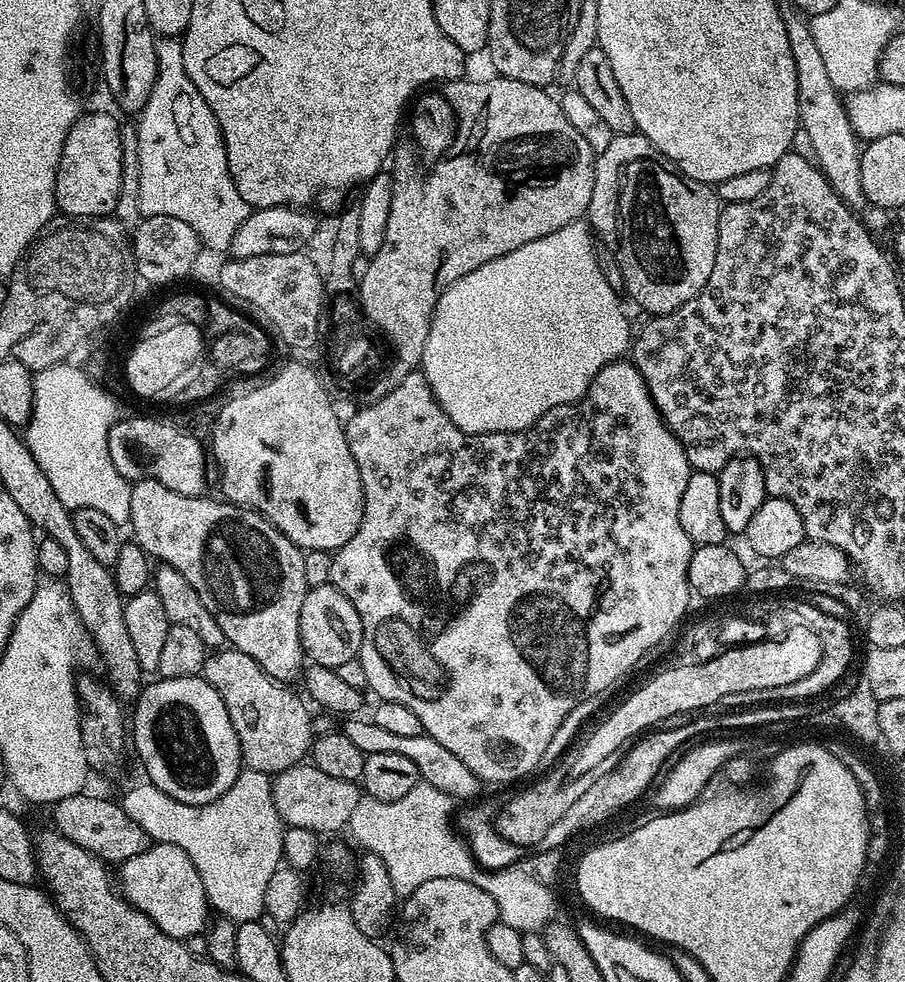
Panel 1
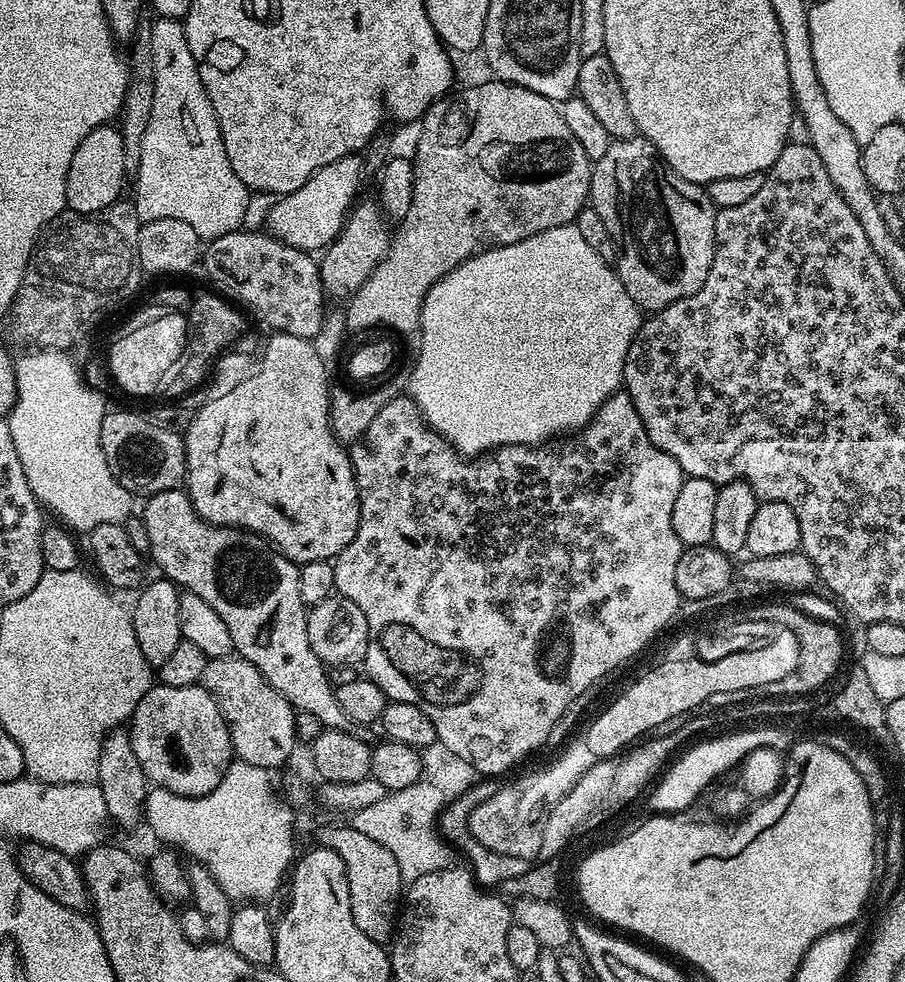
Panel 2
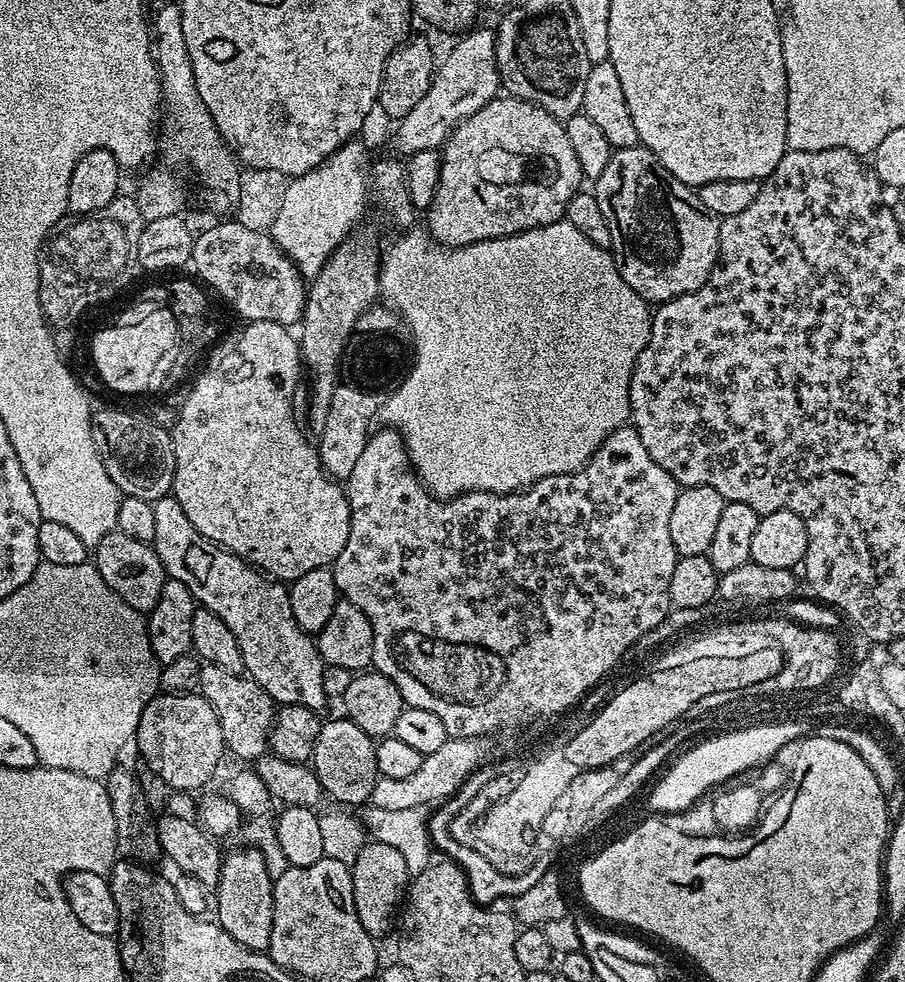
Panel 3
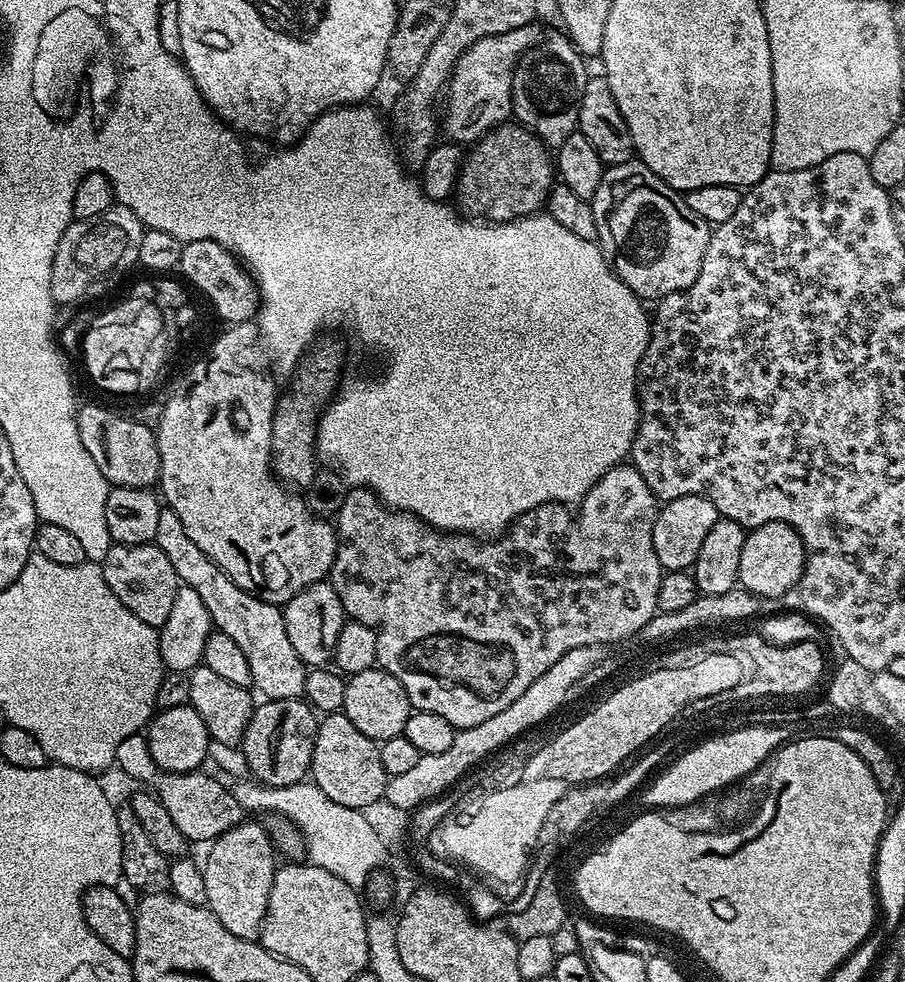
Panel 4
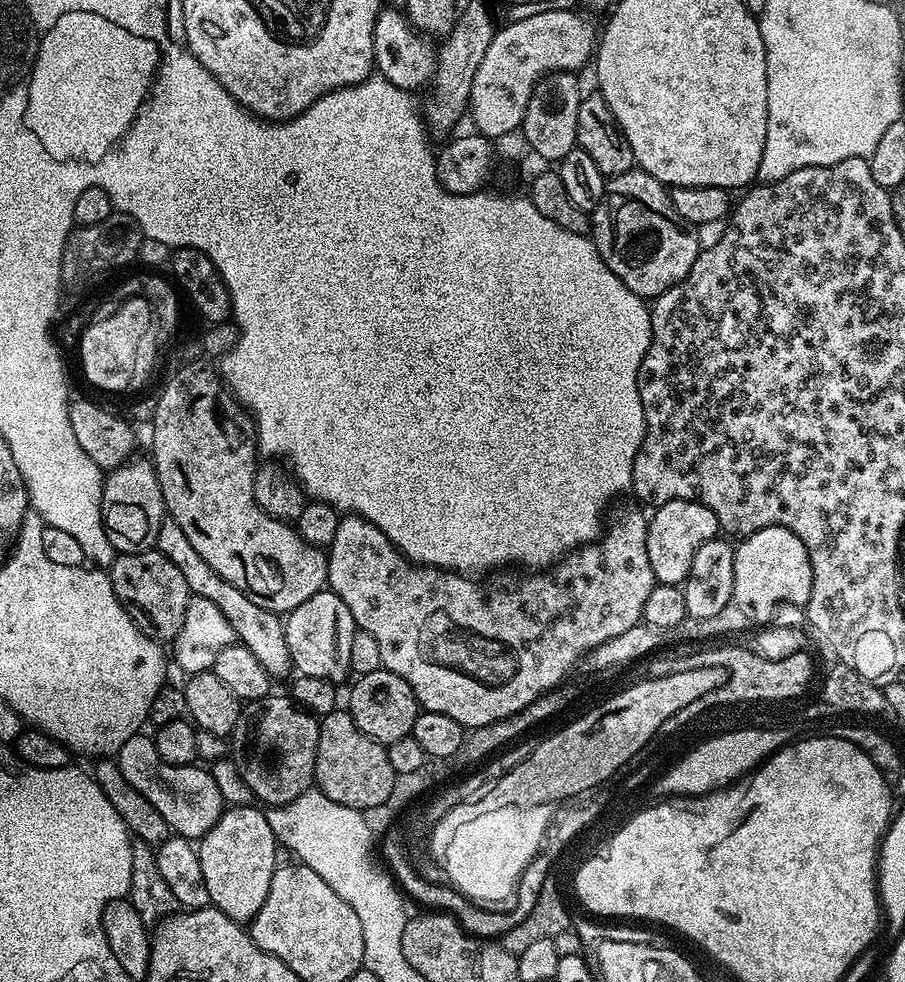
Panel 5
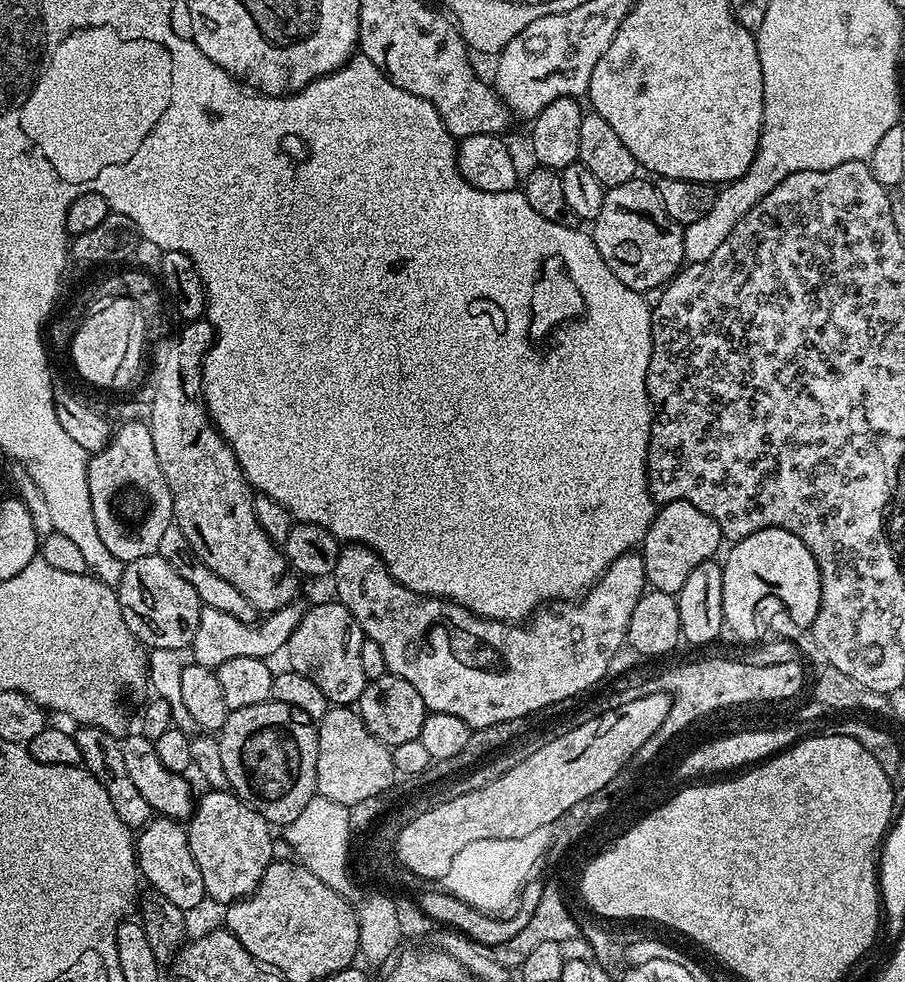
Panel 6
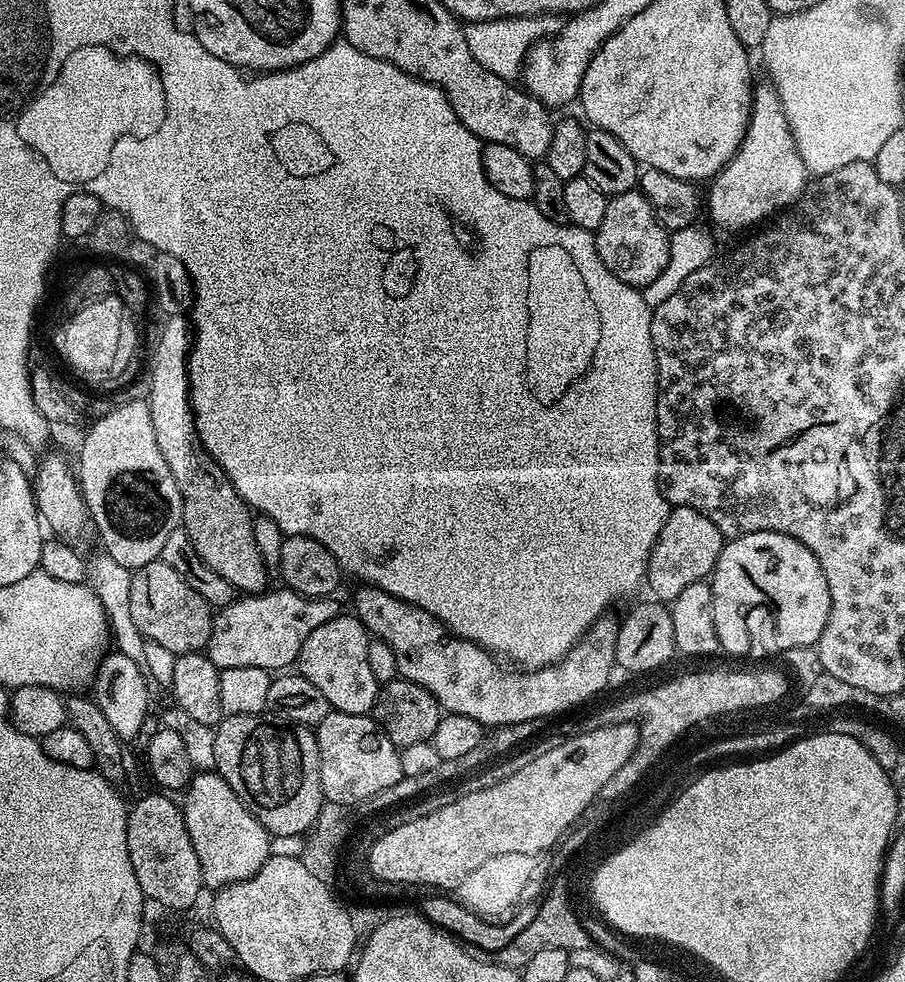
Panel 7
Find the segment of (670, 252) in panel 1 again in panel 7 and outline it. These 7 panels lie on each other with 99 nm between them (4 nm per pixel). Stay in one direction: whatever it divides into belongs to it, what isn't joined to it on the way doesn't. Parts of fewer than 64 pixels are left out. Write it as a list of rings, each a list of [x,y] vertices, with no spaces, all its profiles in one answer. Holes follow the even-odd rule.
[[[638,190],[611,197],[602,222],[594,230],[596,249],[604,265],[619,280],[641,290],[666,270],[670,258],[668,238],[669,233],[661,226],[650,202]]]

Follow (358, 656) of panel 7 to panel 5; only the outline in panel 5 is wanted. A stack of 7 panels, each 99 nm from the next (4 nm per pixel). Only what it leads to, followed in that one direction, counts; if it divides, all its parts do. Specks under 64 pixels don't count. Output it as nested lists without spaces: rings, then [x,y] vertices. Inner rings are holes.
[[[331,590],[306,598],[302,606],[283,617],[284,637],[292,667],[299,675],[322,678],[337,686],[343,685],[344,675],[350,672],[350,649],[358,631],[354,614],[346,607],[346,602]]]

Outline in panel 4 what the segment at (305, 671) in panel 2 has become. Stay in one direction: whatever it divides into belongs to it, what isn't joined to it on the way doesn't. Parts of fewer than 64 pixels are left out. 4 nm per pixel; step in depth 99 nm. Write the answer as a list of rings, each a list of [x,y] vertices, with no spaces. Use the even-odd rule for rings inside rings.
[[[161,507],[154,542],[162,550],[162,554],[170,558],[170,566],[174,566],[176,571],[176,579],[202,594],[202,602],[206,602],[206,610],[210,610],[213,625],[218,626],[219,631],[230,634],[234,642],[238,642],[242,654],[246,654],[250,662],[255,691],[260,691],[261,697],[270,700],[301,699],[304,696],[306,665],[300,661],[298,654],[294,654],[290,638],[286,638],[283,611],[277,605],[255,599],[242,591],[211,558],[202,554],[202,550],[198,550],[194,542],[190,542],[190,534],[186,534],[178,514],[174,514],[170,507]]]

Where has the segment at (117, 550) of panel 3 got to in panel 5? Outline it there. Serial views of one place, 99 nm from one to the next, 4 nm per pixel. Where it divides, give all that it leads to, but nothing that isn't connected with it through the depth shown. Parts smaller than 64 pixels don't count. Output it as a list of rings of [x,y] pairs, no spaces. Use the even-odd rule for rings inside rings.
[[[158,550],[122,552],[117,555],[111,568],[107,569],[107,573],[118,602],[136,621],[142,634],[157,642],[175,640],[178,630],[182,630],[182,618],[186,618],[190,593],[186,578],[182,578],[178,566],[174,566],[170,558],[163,556]]]

